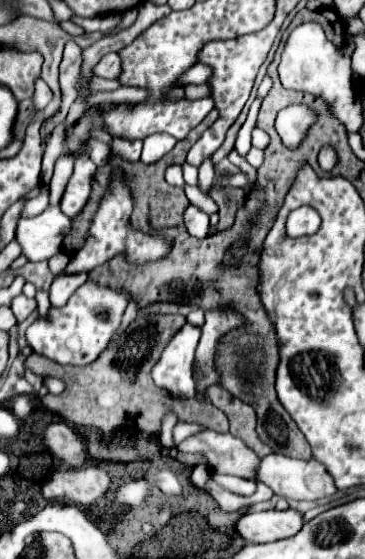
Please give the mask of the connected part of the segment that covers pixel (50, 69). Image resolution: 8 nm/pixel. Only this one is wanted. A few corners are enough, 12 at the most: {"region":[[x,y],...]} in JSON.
{"region":[[25,17],[29,51],[45,57],[41,79],[55,93],[43,109],[53,115],[61,101],[59,63],[73,37],[59,25]]}

